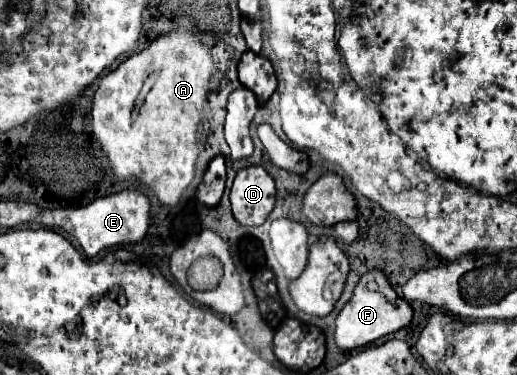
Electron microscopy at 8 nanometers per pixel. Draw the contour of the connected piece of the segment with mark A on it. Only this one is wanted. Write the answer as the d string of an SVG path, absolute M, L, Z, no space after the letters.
M177 30L167 36L157 38L139 54L127 58L117 70L101 78L101 84L93 96L93 134L103 144L111 168L117 178L139 178L143 180L159 198L163 206L175 206L195 176L197 160L197 126L201 122L203 102L209 92L209 78L215 72L209 50L201 42L201 34L191 34L187 30Z

